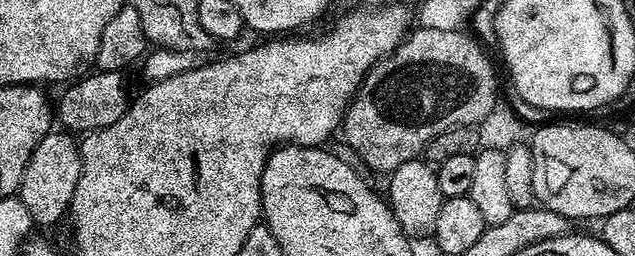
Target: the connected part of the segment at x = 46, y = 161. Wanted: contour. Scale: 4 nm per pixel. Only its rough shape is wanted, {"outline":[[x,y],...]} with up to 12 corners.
{"outline":[[52,131],[17,191],[35,226],[67,216],[82,151]]}

